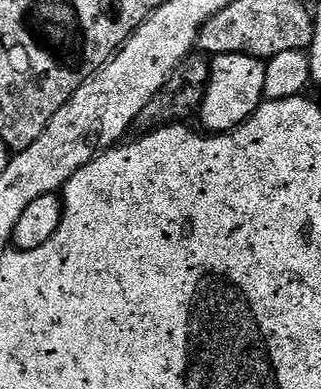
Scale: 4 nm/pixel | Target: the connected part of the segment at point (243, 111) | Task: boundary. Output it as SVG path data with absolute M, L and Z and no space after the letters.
M242 53L214 56L210 64L209 86L205 93L205 101L199 106L197 119L198 122L203 122L201 127L204 132L224 135L226 131L240 127L264 103L267 64L257 56L247 56Z

